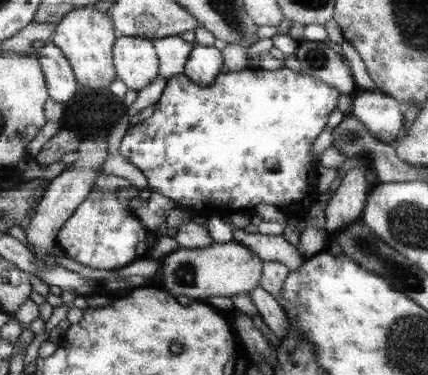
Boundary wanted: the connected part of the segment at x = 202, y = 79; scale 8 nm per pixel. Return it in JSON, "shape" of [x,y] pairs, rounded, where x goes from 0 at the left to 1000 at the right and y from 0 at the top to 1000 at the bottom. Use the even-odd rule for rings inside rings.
{"shape":[[[453,120],[430,195],[470,229],[488,229],[505,216],[519,189],[521,165],[523,144],[516,139],[514,120]]]}

